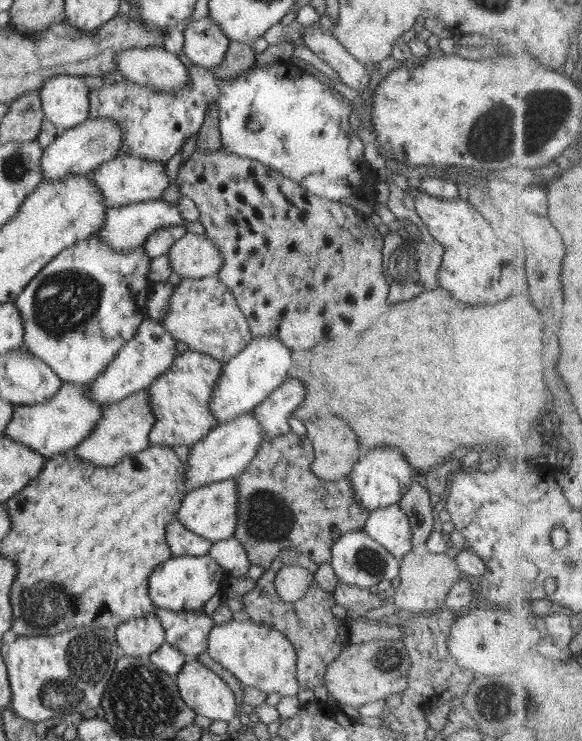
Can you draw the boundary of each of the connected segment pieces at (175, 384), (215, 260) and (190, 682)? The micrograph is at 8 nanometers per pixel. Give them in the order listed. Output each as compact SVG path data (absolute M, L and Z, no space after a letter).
M191 351L178 353L167 371L160 374L155 381L146 388L148 390L148 402L152 406L154 414L154 426L150 429L149 444L162 444L167 446L191 446L200 441L210 429L218 426L218 420L214 418L208 403L212 401L212 389L216 385L216 379L222 373L223 363L208 353Z
M187 232L167 252L172 270L183 279L218 276L224 266L224 256L206 234Z
M187 659L180 672L174 676L182 700L198 715L215 720L229 721L238 714L238 700L228 683L196 659Z

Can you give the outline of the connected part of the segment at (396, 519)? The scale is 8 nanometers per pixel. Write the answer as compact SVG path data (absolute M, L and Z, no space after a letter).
M398 504L370 511L362 530L399 560L412 552L411 524Z

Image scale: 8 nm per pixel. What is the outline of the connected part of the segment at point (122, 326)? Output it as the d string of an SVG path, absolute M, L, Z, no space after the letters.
M97 233L61 250L13 302L24 324L23 348L46 362L63 383L89 385L99 374L103 374L119 350L132 340L140 323L148 318L146 298L152 284L147 275L151 260L146 254L145 244L128 254L122 254L102 242Z

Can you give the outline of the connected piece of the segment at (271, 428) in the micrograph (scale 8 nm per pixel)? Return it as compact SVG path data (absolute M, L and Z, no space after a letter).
M288 377L275 388L266 400L253 410L254 418L262 426L264 440L286 434L290 431L288 418L301 405L306 396L306 386L300 378Z

